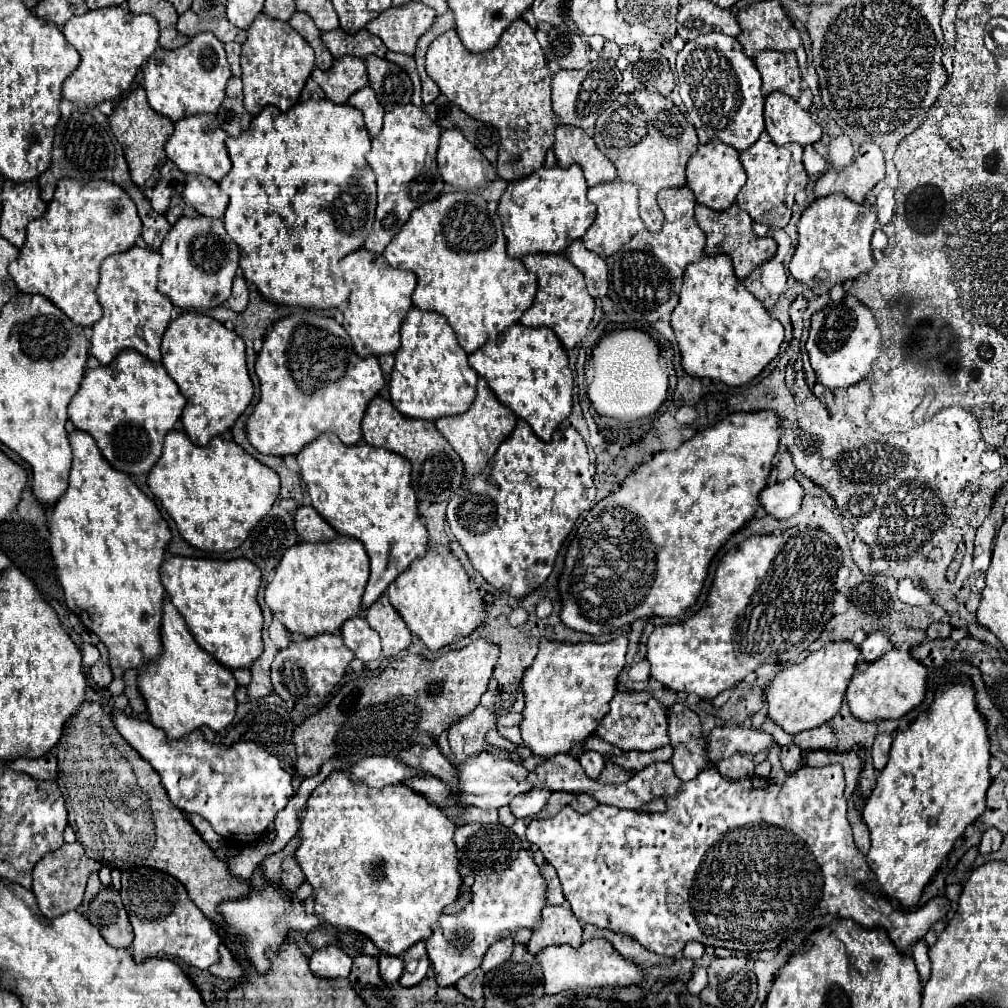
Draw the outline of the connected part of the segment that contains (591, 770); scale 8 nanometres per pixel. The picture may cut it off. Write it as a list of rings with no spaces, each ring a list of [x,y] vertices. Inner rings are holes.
[[[587,751],[581,755],[579,763],[583,765],[585,773],[591,777],[591,779],[597,779],[601,775],[601,771],[605,769],[605,761],[603,761],[603,755],[597,753],[597,751]]]

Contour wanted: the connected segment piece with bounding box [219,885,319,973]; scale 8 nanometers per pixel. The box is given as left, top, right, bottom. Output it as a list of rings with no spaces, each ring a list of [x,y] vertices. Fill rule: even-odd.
[[[267,885],[263,893],[253,891],[249,897],[223,903],[219,911],[225,917],[229,949],[239,959],[251,963],[259,973],[265,973],[269,969],[265,951],[279,949],[279,945],[283,943],[283,939],[289,935],[291,929],[293,931],[313,931],[315,927],[319,927],[319,919],[315,915],[305,915],[303,905],[293,905],[289,895],[285,895],[281,889],[277,891],[273,885]]]

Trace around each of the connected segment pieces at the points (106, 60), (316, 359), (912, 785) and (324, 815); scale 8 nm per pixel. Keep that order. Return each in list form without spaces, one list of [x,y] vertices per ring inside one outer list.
[[[103,7],[71,17],[63,25],[65,39],[79,51],[81,63],[63,83],[63,97],[97,105],[119,99],[135,79],[139,67],[159,47],[159,27],[151,15],[135,15],[127,7]]]
[[[299,309],[273,323],[255,359],[261,397],[247,419],[249,443],[265,455],[295,455],[319,433],[331,431],[345,445],[361,439],[361,419],[369,401],[385,385],[377,357],[357,357],[343,325],[333,317]]]
[[[959,676],[954,680],[944,683],[935,691],[935,701],[933,701],[931,709],[929,709],[927,713],[921,713],[921,715],[913,721],[913,725],[909,725],[907,731],[895,735],[893,747],[891,747],[891,753],[889,753],[889,763],[887,763],[887,767],[881,771],[881,775],[879,775],[879,779],[877,779],[877,787],[873,789],[871,797],[867,799],[867,803],[865,803],[865,807],[863,807],[863,813],[861,813],[861,815],[863,815],[863,821],[867,823],[867,827],[869,827],[869,831],[871,831],[871,849],[869,849],[869,853],[865,855],[865,861],[867,861],[869,869],[875,873],[875,879],[865,881],[865,885],[863,885],[865,891],[875,893],[875,895],[881,895],[881,897],[887,897],[889,901],[897,901],[901,907],[917,907],[917,903],[919,903],[919,899],[921,899],[921,893],[923,893],[923,887],[931,881],[931,877],[933,877],[933,873],[937,871],[937,867],[941,865],[941,861],[943,861],[943,859],[947,857],[947,853],[953,849],[953,843],[963,835],[963,831],[965,831],[977,817],[983,815],[983,811],[985,811],[985,807],[987,807],[987,805],[985,805],[985,793],[987,793],[987,789],[989,789],[989,785],[991,785],[991,779],[989,779],[989,773],[987,773],[987,771],[989,771],[989,759],[991,759],[991,755],[989,755],[989,739],[987,739],[987,731],[985,731],[985,721],[983,721],[983,717],[979,715],[979,711],[977,711],[977,707],[975,707],[975,691],[973,691],[971,681],[964,676],[962,676],[961,680]]]
[[[333,771],[309,797],[309,807],[301,813],[299,817],[299,831],[297,835],[301,837],[299,847],[295,849],[295,859],[305,875],[305,881],[313,887],[313,899],[315,899],[315,913],[321,915],[327,923],[335,925],[335,927],[347,927],[353,931],[359,931],[363,935],[367,935],[381,951],[389,953],[389,955],[403,955],[413,943],[417,941],[427,941],[427,937],[431,937],[431,925],[439,921],[443,909],[451,903],[455,903],[461,895],[461,885],[463,885],[463,877],[459,873],[459,859],[457,859],[457,847],[453,843],[453,833],[455,833],[457,825],[437,807],[431,805],[421,793],[415,793],[411,787],[407,785],[391,785],[387,789],[373,789],[369,785],[365,785],[363,781],[353,781],[347,771]]]

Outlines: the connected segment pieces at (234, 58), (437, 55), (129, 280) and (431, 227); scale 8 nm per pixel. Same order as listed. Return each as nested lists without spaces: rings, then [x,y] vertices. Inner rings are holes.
[[[227,43],[227,45],[225,45],[225,51],[227,51],[227,59],[229,59],[229,65],[231,65],[231,73],[239,77],[239,75],[241,75],[241,67],[239,67],[241,45],[239,45],[239,43]]]
[[[525,19],[513,21],[499,43],[479,55],[467,51],[457,31],[449,29],[429,45],[425,71],[453,105],[477,121],[489,121],[499,129],[501,149],[497,175],[501,179],[523,179],[545,163],[545,151],[553,145],[555,133],[551,73],[535,31]]]
[[[131,247],[125,253],[109,255],[101,263],[101,281],[97,297],[103,307],[103,317],[93,325],[91,353],[99,363],[109,365],[123,349],[135,349],[151,361],[161,361],[161,337],[171,321],[173,303],[157,291],[157,269],[161,255],[149,247]]]
[[[441,193],[441,197],[421,205],[401,227],[401,231],[391,239],[383,257],[391,267],[409,269],[417,275],[417,287],[413,291],[413,305],[423,311],[437,311],[447,317],[453,327],[459,345],[473,353],[487,339],[501,335],[505,329],[515,325],[525,309],[531,307],[537,277],[527,271],[521,259],[513,259],[505,251],[505,235],[501,219],[497,213],[489,213],[487,201],[479,193]]]

